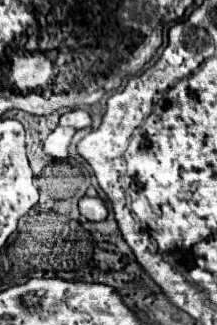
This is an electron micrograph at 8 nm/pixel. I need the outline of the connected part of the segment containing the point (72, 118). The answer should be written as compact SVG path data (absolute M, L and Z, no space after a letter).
M71 110L65 112L59 120L61 126L73 126L73 128L87 128L91 126L91 116L87 110Z

